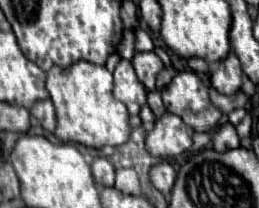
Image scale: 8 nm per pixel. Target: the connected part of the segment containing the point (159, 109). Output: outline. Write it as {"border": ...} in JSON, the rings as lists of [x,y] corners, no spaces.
{"border":[[[156,90],[148,94],[148,106],[150,106],[150,110],[154,112],[156,120],[166,112],[166,108],[164,108],[164,104],[162,104],[162,98],[160,98],[160,94],[158,94]]]}

